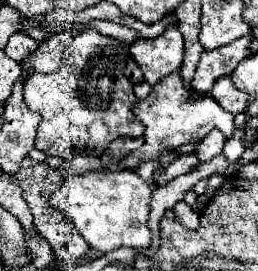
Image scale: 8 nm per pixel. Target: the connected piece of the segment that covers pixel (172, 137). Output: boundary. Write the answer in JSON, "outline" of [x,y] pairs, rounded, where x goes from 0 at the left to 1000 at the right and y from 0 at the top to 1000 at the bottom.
{"outline":[[[667,266],[643,288],[628,288],[612,310],[597,310],[581,354],[527,376],[519,428],[558,458],[566,480],[558,480],[558,531],[535,554],[512,554],[465,583],[465,613],[504,620],[504,627],[527,627],[543,613],[543,598],[597,590],[597,576],[628,554],[651,554],[651,546],[682,554],[690,539],[705,539],[721,524],[783,517],[829,472],[853,480],[884,509],[907,494],[907,428],[884,421],[876,406],[860,406],[853,384],[814,354],[744,362],[713,332],[713,310],[705,310],[705,288],[690,280],[690,266]]]}

